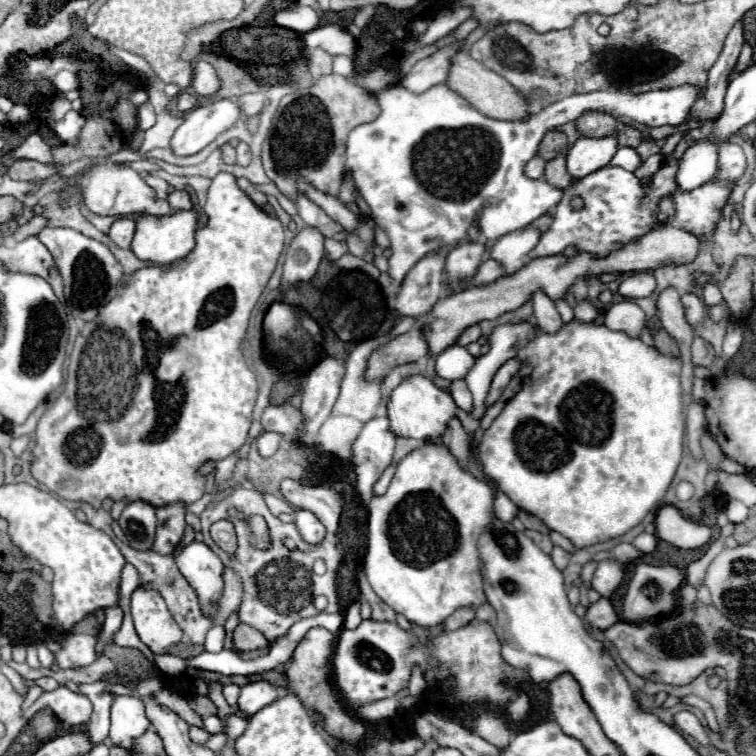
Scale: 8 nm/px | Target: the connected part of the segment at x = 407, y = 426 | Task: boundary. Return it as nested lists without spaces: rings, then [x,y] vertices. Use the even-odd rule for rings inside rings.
[[[414,374],[404,378],[392,392],[388,400],[388,418],[392,432],[396,436],[410,436],[420,440],[434,440],[442,436],[444,426],[448,424],[448,418],[456,416],[456,404],[450,396],[450,392],[440,390],[430,378],[422,374]]]

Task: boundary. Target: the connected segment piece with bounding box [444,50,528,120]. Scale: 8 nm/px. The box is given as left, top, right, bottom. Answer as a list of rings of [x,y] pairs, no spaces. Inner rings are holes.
[[[458,50],[452,56],[448,78],[446,78],[444,84],[450,90],[454,90],[458,96],[462,96],[472,108],[480,110],[482,114],[486,114],[490,118],[496,118],[496,120],[520,120],[520,118],[528,116],[526,100],[518,94],[518,90],[512,84],[508,84],[502,76],[498,76],[496,72],[484,68],[466,50]]]

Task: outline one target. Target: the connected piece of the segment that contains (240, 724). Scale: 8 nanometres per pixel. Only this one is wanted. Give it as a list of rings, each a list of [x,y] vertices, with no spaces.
[[[228,714],[226,716],[226,734],[242,734],[244,730],[246,730],[246,726],[248,726],[248,722],[244,720],[244,718],[240,718],[240,716],[236,716],[236,714]]]

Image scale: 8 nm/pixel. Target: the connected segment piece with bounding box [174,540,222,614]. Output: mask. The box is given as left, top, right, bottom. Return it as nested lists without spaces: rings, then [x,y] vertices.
[[[190,542],[188,546],[180,548],[174,556],[178,570],[190,582],[190,586],[198,592],[200,604],[206,614],[214,614],[214,602],[220,598],[222,592],[222,562],[220,558],[206,546],[204,542]]]

